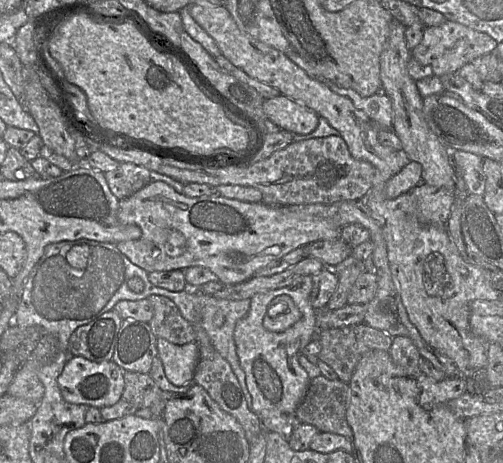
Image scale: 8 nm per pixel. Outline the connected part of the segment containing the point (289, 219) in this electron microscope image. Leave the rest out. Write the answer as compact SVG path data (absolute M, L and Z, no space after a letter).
M151 181L133 195L120 200L118 220L122 224L137 225L142 230L140 239L116 244L133 264L148 273L202 266L212 271L224 286L247 281L259 269L309 243L338 239L341 228L325 219L291 211L288 206L244 202L215 193L210 196L187 197L163 181Z

